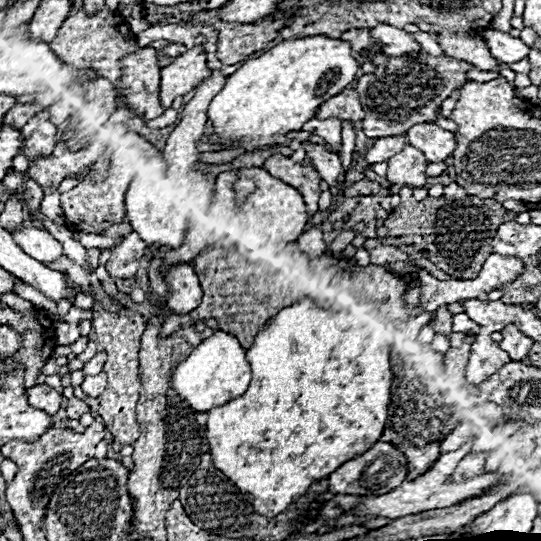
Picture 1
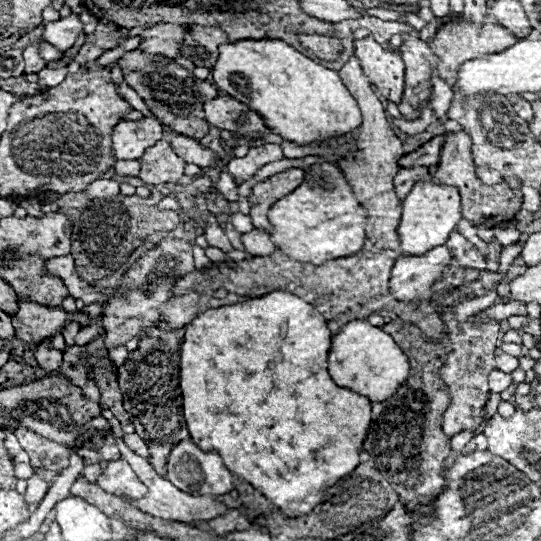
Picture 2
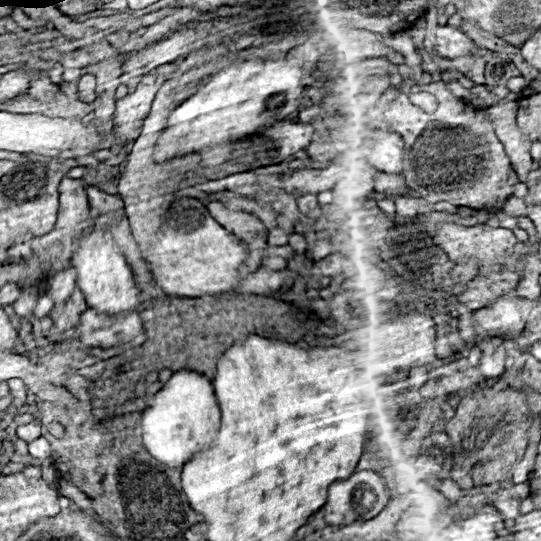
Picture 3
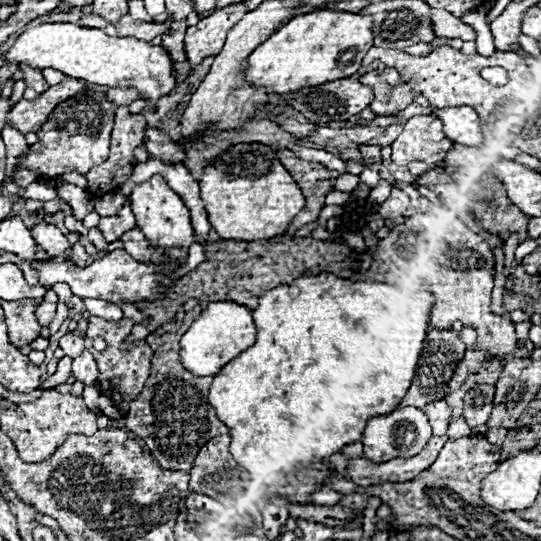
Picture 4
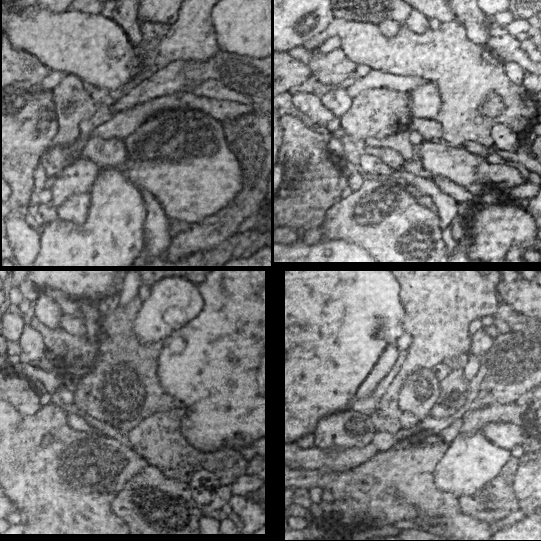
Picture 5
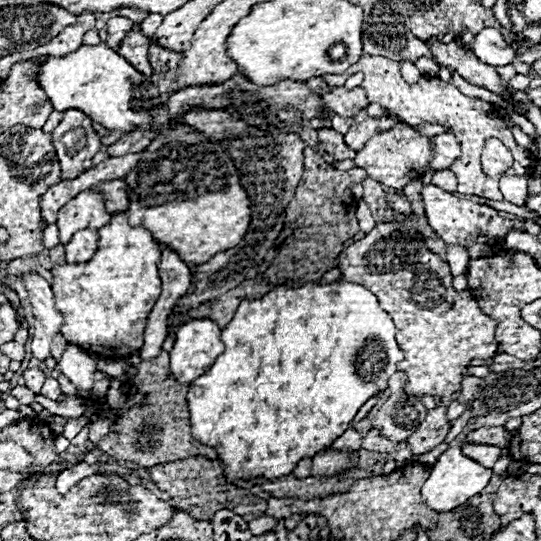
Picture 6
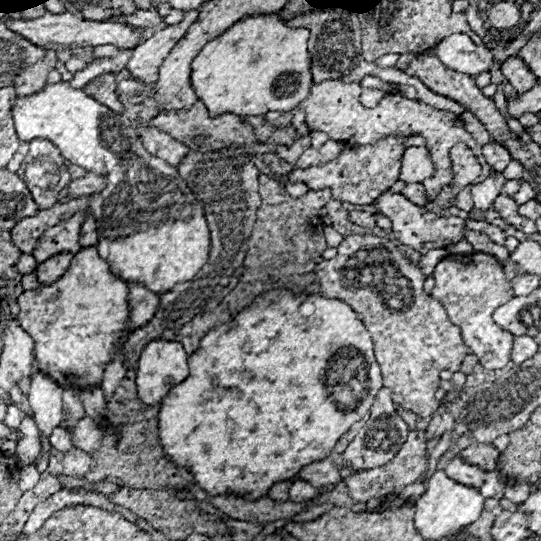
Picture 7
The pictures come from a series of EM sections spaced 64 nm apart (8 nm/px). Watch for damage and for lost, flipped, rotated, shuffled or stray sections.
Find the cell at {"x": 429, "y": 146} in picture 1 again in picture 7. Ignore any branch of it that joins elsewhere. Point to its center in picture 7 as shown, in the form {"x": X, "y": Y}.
{"x": 417, "y": 166}

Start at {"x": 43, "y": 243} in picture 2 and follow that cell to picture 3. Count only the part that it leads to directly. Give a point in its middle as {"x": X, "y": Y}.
{"x": 490, "y": 248}

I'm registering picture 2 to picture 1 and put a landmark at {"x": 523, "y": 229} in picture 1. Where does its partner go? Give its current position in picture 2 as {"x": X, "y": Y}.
{"x": 37, "y": 225}

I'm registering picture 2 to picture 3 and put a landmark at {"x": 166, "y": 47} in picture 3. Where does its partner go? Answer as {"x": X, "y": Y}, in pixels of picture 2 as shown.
{"x": 339, "y": 4}

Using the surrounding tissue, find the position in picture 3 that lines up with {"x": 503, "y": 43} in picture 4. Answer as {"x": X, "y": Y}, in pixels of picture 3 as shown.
{"x": 431, "y": 67}

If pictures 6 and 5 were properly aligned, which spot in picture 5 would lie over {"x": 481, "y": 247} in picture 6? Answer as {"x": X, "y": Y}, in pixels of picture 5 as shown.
{"x": 473, "y": 192}

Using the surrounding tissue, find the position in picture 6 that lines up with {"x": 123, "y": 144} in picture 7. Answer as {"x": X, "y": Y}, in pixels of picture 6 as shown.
{"x": 157, "y": 110}

